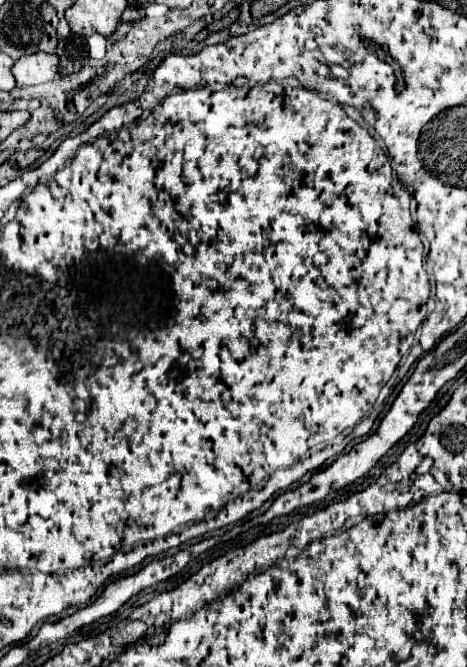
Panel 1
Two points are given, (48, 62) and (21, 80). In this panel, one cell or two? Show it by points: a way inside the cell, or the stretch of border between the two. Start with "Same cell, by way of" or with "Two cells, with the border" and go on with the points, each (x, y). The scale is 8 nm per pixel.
Same cell, by way of (36, 75)

